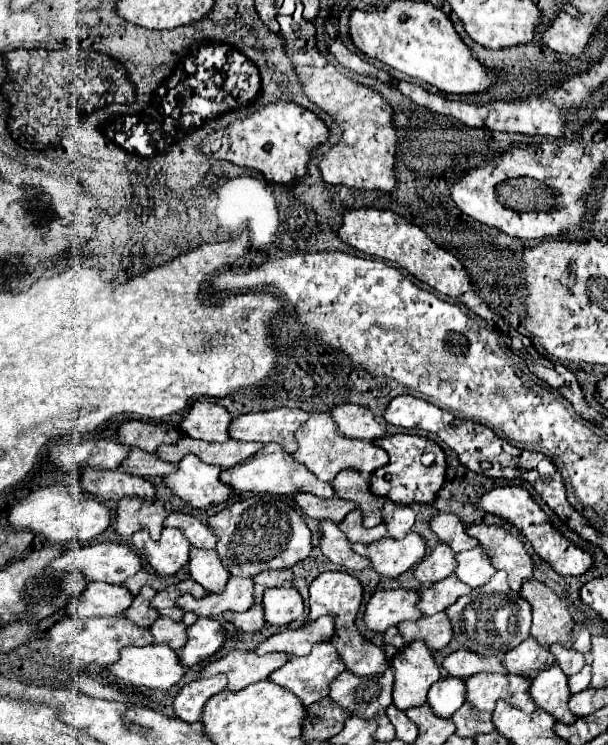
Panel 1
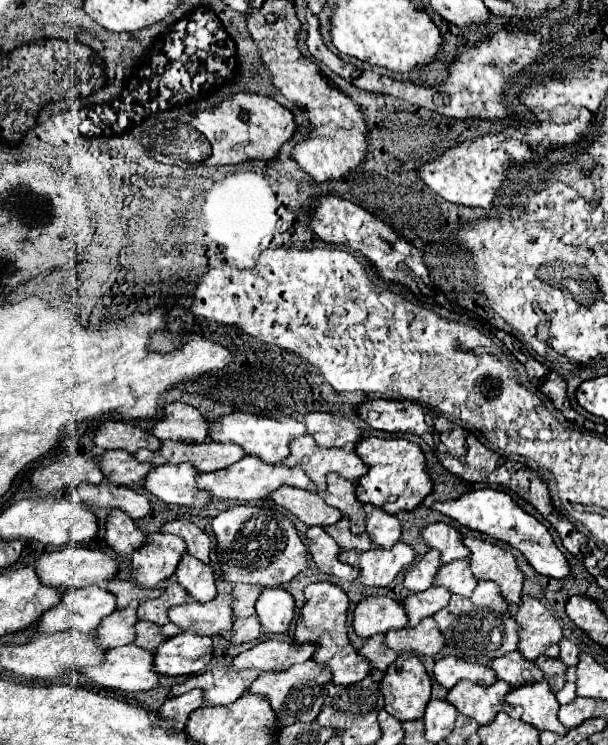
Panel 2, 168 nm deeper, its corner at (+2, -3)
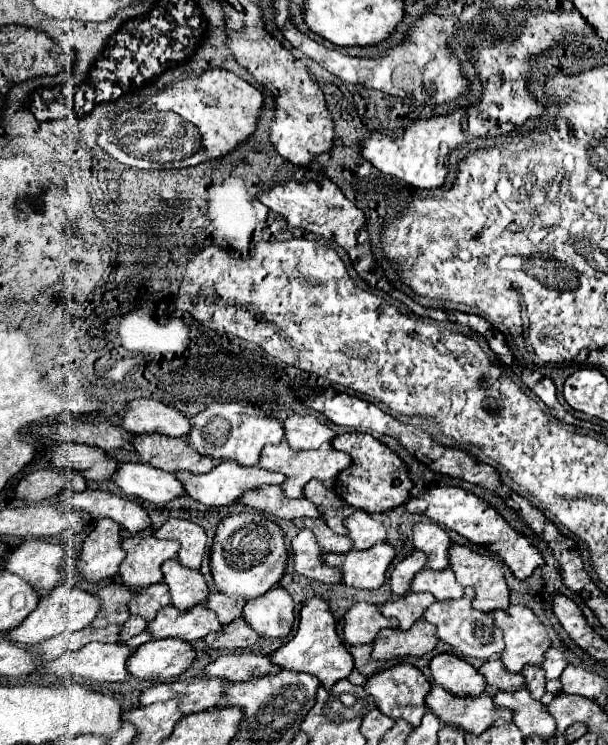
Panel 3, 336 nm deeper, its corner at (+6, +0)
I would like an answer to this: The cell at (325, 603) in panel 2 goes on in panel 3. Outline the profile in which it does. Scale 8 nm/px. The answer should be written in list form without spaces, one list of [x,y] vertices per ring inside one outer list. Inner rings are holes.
[[[312,597],[310,601],[306,601],[306,605],[300,611],[300,627],[298,627],[296,635],[286,645],[276,649],[270,655],[270,659],[280,669],[308,673],[308,675],[318,677],[326,691],[330,691],[336,681],[346,679],[354,669],[352,655],[348,653],[346,645],[336,635],[336,621],[334,621],[334,617],[330,613],[330,607],[320,597]]]

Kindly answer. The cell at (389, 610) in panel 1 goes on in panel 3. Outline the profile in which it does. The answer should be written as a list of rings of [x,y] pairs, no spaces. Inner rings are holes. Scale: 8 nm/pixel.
[[[356,603],[346,615],[344,615],[344,627],[342,627],[342,639],[344,645],[366,645],[372,643],[380,629],[384,627],[396,627],[398,621],[388,619],[380,613],[378,605],[370,603]]]

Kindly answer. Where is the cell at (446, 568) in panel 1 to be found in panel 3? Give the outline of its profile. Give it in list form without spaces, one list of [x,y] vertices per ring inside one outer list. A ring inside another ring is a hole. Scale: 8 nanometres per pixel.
[[[414,551],[414,553],[410,553],[410,557],[402,559],[402,561],[394,567],[394,571],[392,571],[392,575],[390,575],[392,593],[398,595],[398,597],[402,597],[402,595],[410,589],[410,579],[412,579],[418,571],[424,569],[424,563],[426,563],[426,555],[422,555],[422,553],[418,553],[418,551]]]

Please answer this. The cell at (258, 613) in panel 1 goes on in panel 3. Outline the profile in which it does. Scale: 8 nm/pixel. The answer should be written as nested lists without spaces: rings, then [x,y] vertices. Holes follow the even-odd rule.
[[[234,619],[230,625],[222,627],[220,633],[210,633],[206,639],[206,645],[212,649],[248,649],[258,641],[258,635],[254,633],[254,629],[250,629],[250,625],[246,625],[246,621]]]

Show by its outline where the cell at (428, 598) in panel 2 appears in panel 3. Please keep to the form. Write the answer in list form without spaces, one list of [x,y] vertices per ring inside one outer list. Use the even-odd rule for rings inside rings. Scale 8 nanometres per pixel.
[[[408,591],[406,595],[402,595],[400,599],[388,601],[380,607],[384,617],[394,617],[398,619],[398,629],[410,629],[412,623],[416,623],[422,613],[426,611],[428,605],[434,603],[434,597],[430,597],[430,593],[412,593]]]

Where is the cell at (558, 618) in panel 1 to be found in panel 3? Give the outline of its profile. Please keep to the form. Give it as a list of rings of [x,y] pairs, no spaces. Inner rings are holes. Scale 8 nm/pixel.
[[[510,605],[508,609],[494,611],[494,625],[502,629],[504,633],[504,651],[502,651],[502,663],[504,669],[510,673],[520,673],[524,665],[540,665],[544,661],[544,653],[550,649],[550,639],[540,623],[540,619],[522,605]]]

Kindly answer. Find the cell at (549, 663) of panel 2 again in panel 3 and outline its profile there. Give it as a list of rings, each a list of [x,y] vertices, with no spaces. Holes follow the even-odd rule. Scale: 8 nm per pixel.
[[[526,667],[522,669],[522,675],[526,679],[526,689],[530,691],[530,695],[540,701],[540,697],[546,693],[544,685],[546,685],[546,679],[544,679],[544,669],[542,667]]]

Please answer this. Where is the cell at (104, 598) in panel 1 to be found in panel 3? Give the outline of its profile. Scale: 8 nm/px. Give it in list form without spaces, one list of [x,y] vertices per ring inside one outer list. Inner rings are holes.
[[[58,585],[54,587],[46,597],[40,599],[38,607],[12,631],[8,631],[8,639],[16,645],[32,647],[38,645],[50,637],[56,637],[60,633],[72,633],[88,627],[98,613],[98,599],[78,587],[68,587],[68,585]]]

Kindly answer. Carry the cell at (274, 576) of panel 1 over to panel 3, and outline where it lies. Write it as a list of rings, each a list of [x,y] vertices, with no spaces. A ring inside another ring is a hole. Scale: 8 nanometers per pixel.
[[[212,593],[206,601],[206,607],[218,615],[220,625],[228,625],[230,621],[242,615],[244,603],[246,601],[230,601],[230,597],[226,597],[224,593]]]

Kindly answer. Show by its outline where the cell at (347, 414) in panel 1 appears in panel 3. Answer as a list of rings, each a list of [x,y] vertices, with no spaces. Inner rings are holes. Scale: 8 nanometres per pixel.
[[[292,415],[284,421],[284,437],[294,451],[318,449],[334,439],[334,431],[312,415]]]

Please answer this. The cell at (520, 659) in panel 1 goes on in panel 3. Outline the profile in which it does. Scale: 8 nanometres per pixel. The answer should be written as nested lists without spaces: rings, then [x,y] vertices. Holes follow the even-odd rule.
[[[490,659],[478,669],[486,677],[486,685],[500,691],[518,691],[524,687],[520,673],[506,673],[500,659]]]

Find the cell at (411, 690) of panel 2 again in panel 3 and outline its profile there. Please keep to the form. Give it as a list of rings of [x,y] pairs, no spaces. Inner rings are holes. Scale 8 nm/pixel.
[[[400,663],[392,669],[386,669],[382,673],[376,673],[372,675],[366,685],[364,685],[364,691],[374,697],[374,703],[376,707],[392,717],[392,719],[404,719],[408,721],[412,727],[418,727],[424,713],[426,713],[426,707],[424,707],[424,697],[428,695],[430,691],[430,681],[422,675],[420,669],[416,669],[414,665],[408,665],[408,663]]]

